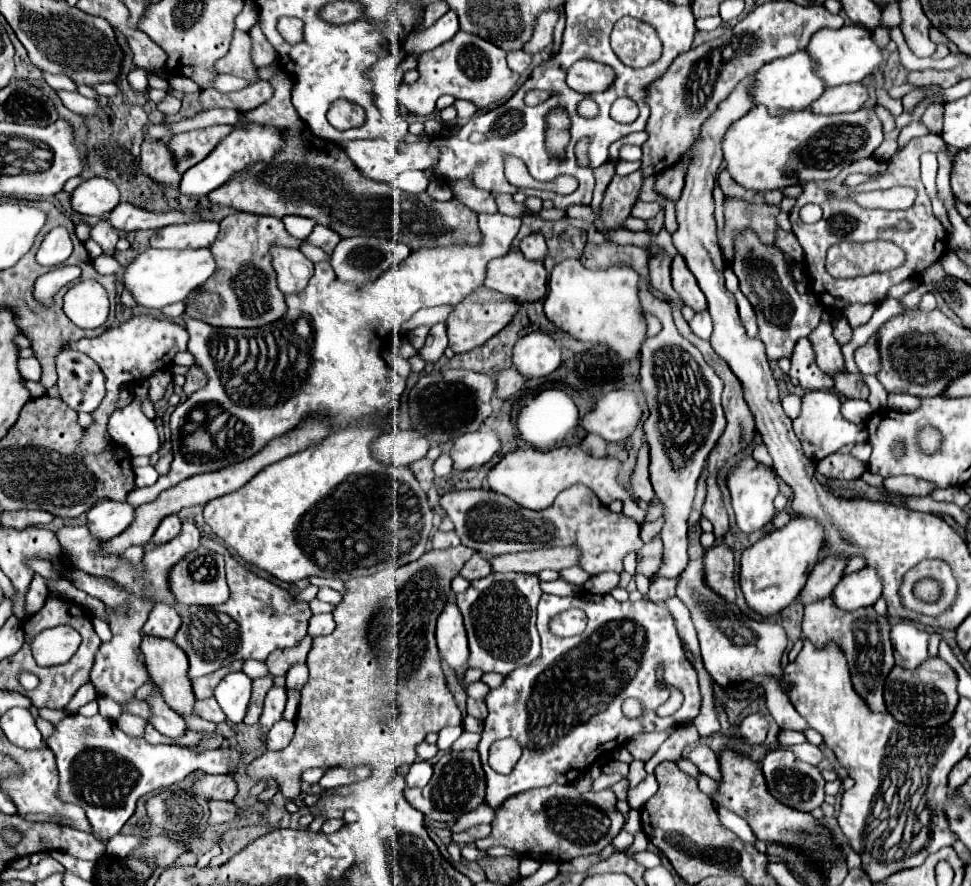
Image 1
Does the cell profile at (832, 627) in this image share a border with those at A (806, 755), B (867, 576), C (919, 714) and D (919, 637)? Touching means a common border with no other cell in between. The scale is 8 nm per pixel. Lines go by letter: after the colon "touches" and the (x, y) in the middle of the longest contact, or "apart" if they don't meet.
A: apart
B: touches (844, 609)
C: touches (883, 690)
D: touches (891, 644)

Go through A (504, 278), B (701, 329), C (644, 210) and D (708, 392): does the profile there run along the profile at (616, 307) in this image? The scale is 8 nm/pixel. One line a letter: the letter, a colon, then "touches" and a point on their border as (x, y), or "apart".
A: touches (547, 286)
B: apart
C: apart
D: touches (639, 298)

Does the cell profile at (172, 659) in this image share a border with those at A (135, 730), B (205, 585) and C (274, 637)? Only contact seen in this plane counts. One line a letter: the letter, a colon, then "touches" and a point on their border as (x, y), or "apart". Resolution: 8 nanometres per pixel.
A: apart
B: apart
C: touches (186, 657)

